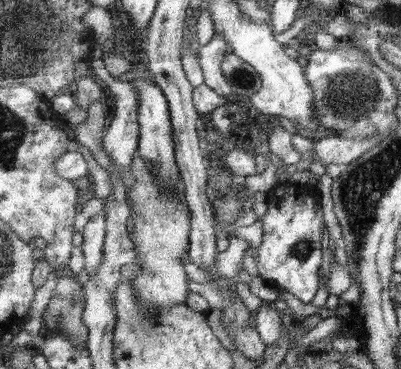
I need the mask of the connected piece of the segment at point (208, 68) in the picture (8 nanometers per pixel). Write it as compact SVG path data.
M215 31L214 37L206 45L199 47L197 56L203 71L204 84L224 97L233 98L230 81L223 74L222 68L228 48L229 43L223 35Z

